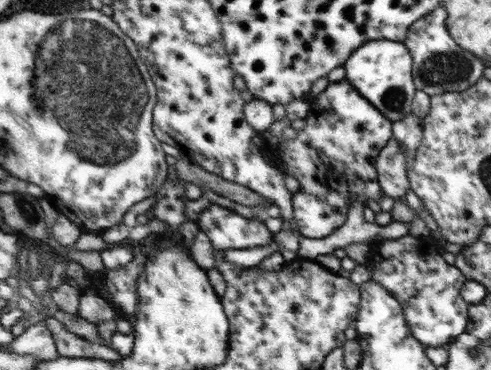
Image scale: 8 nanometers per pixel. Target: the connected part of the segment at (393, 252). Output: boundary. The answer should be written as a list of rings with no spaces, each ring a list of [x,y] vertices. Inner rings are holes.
[[[411,234],[398,237],[394,240],[373,241],[368,251],[368,261],[365,263],[372,273],[371,280],[377,281],[399,303],[405,316],[405,321],[412,331],[413,337],[425,347],[439,347],[453,343],[454,339],[465,333],[467,327],[467,303],[461,297],[461,287],[465,283],[463,272],[458,267],[453,267],[442,256],[446,251],[431,236],[414,237]]]

